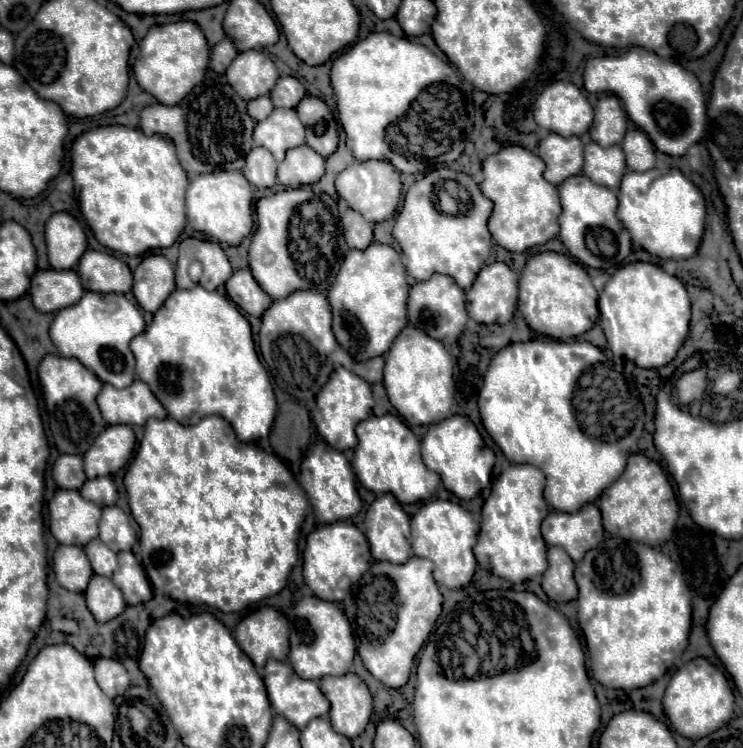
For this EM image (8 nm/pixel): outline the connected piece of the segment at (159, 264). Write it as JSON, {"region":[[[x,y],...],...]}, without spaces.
{"region":[[[162,255],[146,257],[138,269],[134,271],[134,287],[132,293],[138,305],[148,311],[156,313],[164,299],[176,289],[174,281],[174,267]]]}

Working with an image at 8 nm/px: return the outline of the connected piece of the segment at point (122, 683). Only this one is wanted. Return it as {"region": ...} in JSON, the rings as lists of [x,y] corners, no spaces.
{"region":[[[96,659],[94,669],[96,669],[96,681],[98,681],[100,689],[110,699],[122,695],[130,687],[130,675],[120,661],[116,661],[116,659]]]}

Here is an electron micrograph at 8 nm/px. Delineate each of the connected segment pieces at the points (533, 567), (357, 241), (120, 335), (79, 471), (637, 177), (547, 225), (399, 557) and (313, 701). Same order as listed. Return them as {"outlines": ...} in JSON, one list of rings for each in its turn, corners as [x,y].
{"outlines":[[[[510,465],[494,481],[492,493],[482,507],[482,527],[474,547],[480,567],[512,583],[524,583],[546,571],[548,547],[540,535],[540,525],[548,515],[548,505],[542,497],[544,483],[544,473],[532,465]]],[[[348,209],[340,221],[350,249],[366,249],[372,243],[372,223],[368,223],[360,213]]],[[[88,291],[78,303],[64,307],[56,313],[50,325],[50,337],[64,357],[74,357],[84,367],[94,371],[102,383],[114,387],[128,387],[134,381],[134,355],[130,351],[132,337],[144,331],[146,323],[138,305],[118,293],[92,293]]],[[[60,455],[54,463],[52,477],[60,489],[80,489],[86,481],[80,455]]],[[[648,169],[644,173],[628,171],[618,191],[618,219],[630,231],[632,241],[658,259],[690,259],[698,253],[704,223],[706,203],[700,189],[680,171]]],[[[510,145],[498,151],[496,155],[490,155],[484,161],[482,173],[484,173],[484,181],[480,189],[494,203],[488,229],[492,233],[492,239],[500,247],[512,253],[522,253],[536,245],[544,245],[546,241],[558,235],[558,217],[562,207],[556,187],[552,187],[542,177],[544,161],[538,155],[526,151],[524,147]]],[[[380,495],[368,509],[364,519],[364,533],[368,535],[372,557],[376,561],[406,563],[412,557],[410,539],[402,531],[404,511],[394,495]]],[[[286,661],[266,663],[266,667],[264,667],[264,683],[266,683],[268,697],[270,697],[270,703],[272,703],[274,711],[278,715],[282,715],[284,719],[288,719],[292,725],[300,727],[300,729],[304,729],[308,725],[308,721],[314,719],[316,715],[326,715],[330,711],[330,703],[328,703],[328,699],[324,699],[324,693],[320,691],[318,683],[300,679],[294,673],[294,669],[290,667],[290,663],[286,663]]]]}

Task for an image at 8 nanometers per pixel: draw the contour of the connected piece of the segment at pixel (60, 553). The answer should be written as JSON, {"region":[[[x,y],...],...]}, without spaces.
{"region":[[[60,545],[54,553],[54,573],[56,581],[68,589],[82,593],[88,587],[92,573],[92,567],[88,563],[88,557],[82,547],[72,545]]]}

